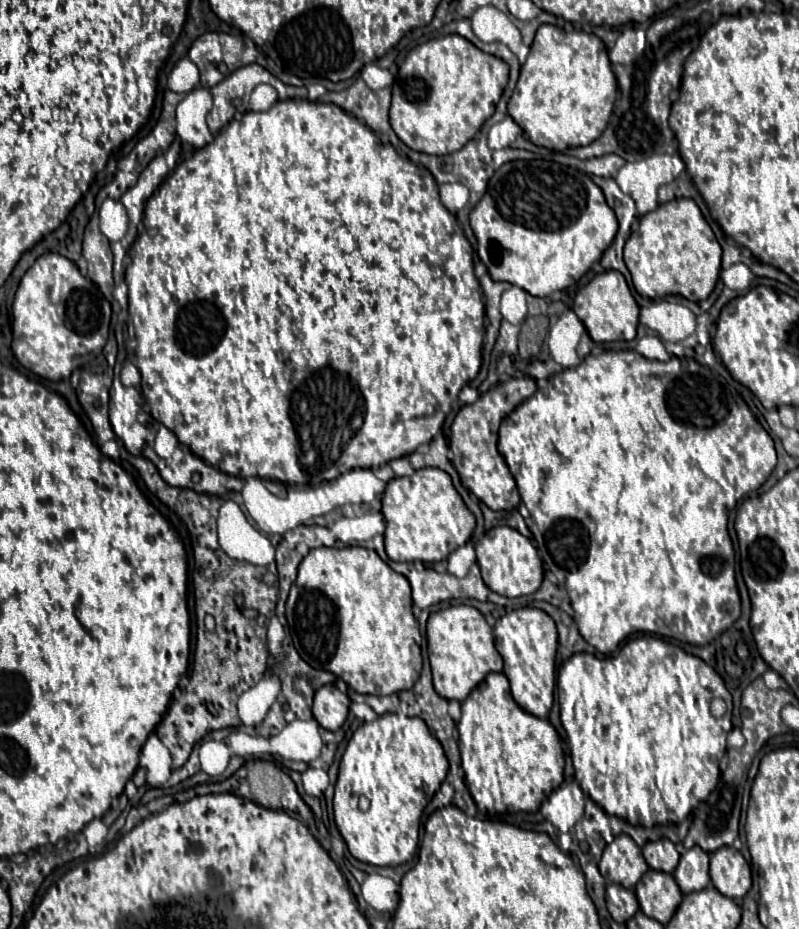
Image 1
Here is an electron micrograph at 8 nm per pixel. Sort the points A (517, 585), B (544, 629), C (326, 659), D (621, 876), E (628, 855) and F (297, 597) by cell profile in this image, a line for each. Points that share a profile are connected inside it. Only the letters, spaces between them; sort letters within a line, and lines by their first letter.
A
B
C F
D E

